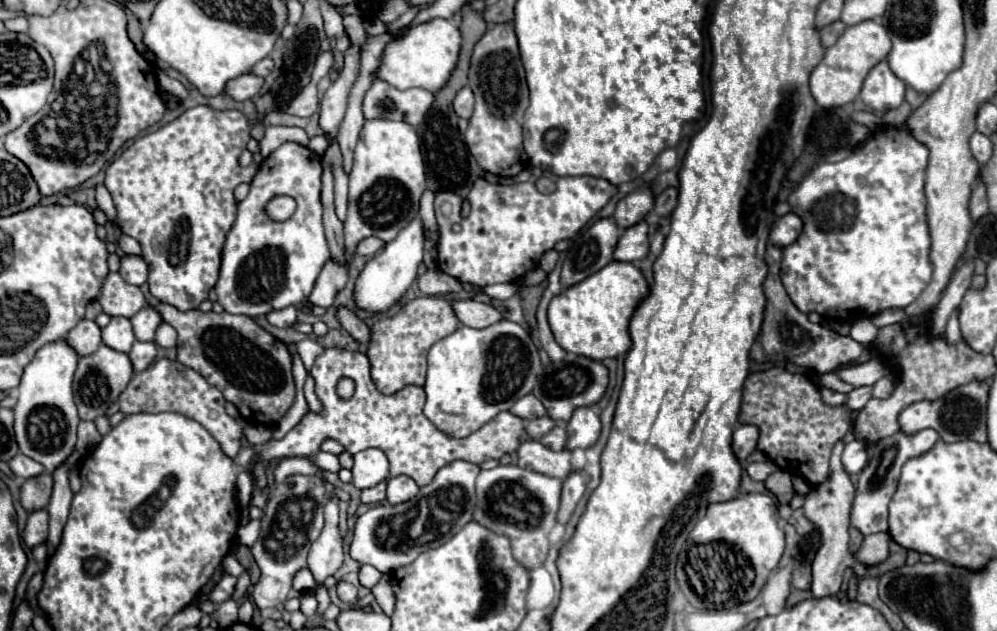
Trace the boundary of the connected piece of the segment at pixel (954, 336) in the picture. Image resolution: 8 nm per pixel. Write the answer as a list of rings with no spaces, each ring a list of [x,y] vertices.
[[[954,308],[954,312],[950,314],[950,318],[948,318],[948,324],[946,324],[946,338],[948,338],[948,342],[952,342],[952,344],[956,344],[956,342],[960,342],[960,326],[958,326],[958,314],[960,314],[960,310],[958,308]]]

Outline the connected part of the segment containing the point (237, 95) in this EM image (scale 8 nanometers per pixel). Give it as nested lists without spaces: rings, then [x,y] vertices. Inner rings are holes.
[[[244,74],[244,76],[228,82],[226,94],[232,96],[234,100],[248,100],[248,98],[254,98],[260,92],[262,84],[264,84],[264,78],[252,76],[252,74]]]

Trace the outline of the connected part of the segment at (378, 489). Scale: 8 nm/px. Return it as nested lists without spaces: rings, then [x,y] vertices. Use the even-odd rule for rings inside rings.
[[[380,482],[374,488],[362,490],[362,502],[364,504],[380,504],[384,500],[386,500],[386,482]]]

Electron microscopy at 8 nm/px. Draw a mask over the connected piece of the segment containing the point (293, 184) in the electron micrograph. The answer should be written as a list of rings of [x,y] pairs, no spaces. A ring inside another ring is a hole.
[[[286,142],[262,160],[250,184],[250,194],[238,204],[238,218],[226,238],[220,278],[214,286],[226,312],[256,318],[308,298],[324,262],[330,260],[322,228],[320,176],[320,156],[302,144]],[[278,194],[292,196],[298,204],[294,216],[286,222],[274,222],[264,212],[266,202]]]

